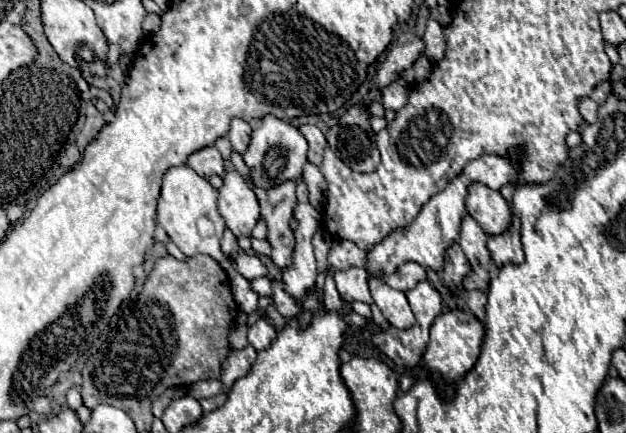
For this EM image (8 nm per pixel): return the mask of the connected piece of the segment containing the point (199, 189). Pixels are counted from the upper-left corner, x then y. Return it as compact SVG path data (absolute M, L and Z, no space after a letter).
M183 164L183 166L169 168L165 172L161 198L157 206L157 222L159 226L165 228L169 238L179 246L179 250L185 256L209 254L225 268L229 266L225 254L219 248L219 240L225 230L225 220L217 210L217 190L205 178L195 174L195 170L191 170L189 166Z

